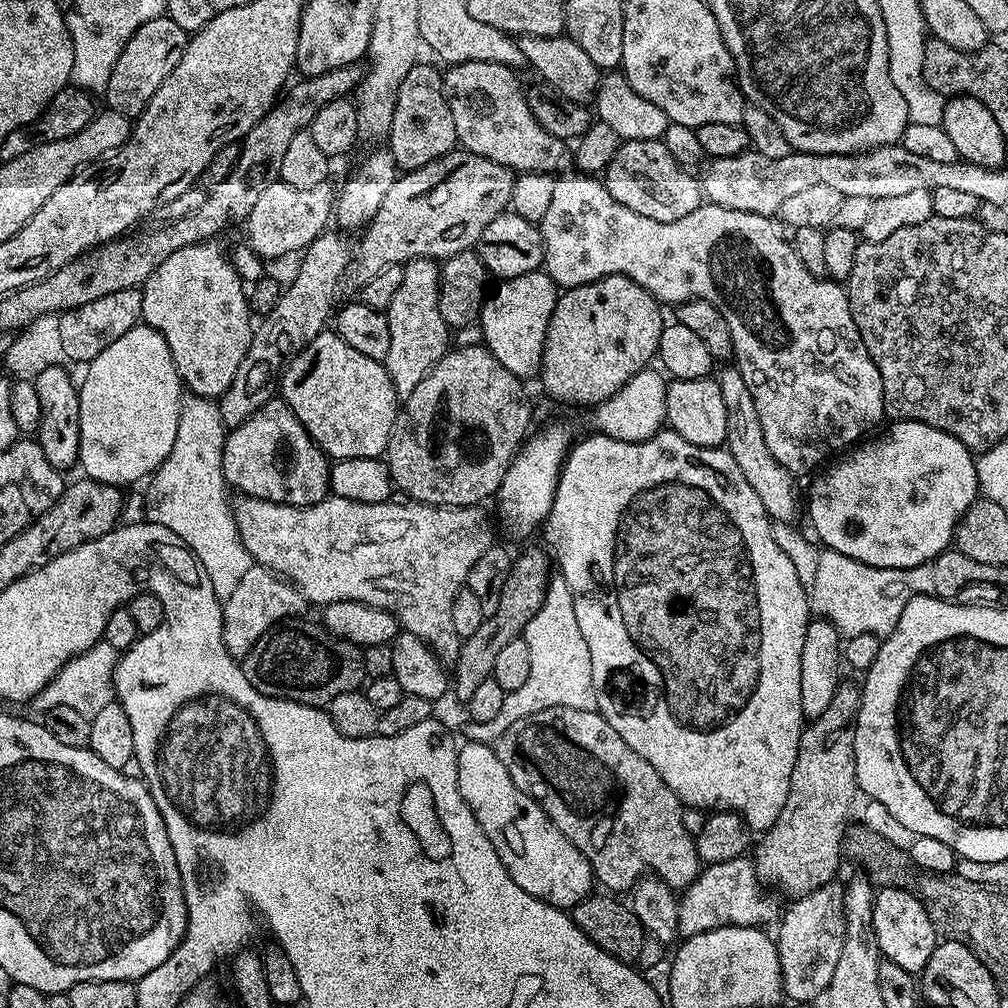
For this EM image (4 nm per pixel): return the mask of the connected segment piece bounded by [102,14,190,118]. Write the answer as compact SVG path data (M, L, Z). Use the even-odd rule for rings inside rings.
M167 14L146 22L146 26L139 28L130 42L126 42L122 54L118 54L118 62L114 62L110 82L102 93L103 99L108 99L107 107L129 118L141 116L150 98L154 98L158 86L162 86L174 66L178 66L189 39L189 33L184 32Z

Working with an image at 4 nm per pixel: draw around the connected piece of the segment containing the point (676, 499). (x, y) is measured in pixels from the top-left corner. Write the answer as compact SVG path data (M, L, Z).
M671 430L656 432L646 441L619 441L601 434L591 435L581 444L571 445L560 471L552 509L543 520L542 533L548 543L547 551L554 554L555 563L556 560L560 563L559 575L570 586L578 627L590 649L596 707L606 722L622 734L622 742L658 770L662 782L674 790L681 804L689 809L737 812L746 818L753 833L763 834L774 826L786 806L800 733L806 724L802 710L802 642L810 619L809 593L794 570L794 562L778 546L772 533L773 521L758 494L754 494L754 486L746 482L746 474L738 470L738 462L734 462L727 447L694 446L694 442L686 442L686 438Z

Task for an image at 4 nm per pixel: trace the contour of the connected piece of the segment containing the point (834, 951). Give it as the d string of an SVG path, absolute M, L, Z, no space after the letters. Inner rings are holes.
M840 882L823 884L807 896L791 901L779 917L780 933L774 939L785 997L792 1000L818 1001L827 993L838 958L841 957L843 940L846 938L846 918L844 917L845 885Z

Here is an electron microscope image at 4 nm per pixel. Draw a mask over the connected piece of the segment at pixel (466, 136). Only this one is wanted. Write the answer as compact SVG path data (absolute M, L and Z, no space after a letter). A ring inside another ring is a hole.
M462 62L451 65L447 71L443 73L442 84L446 89L450 114L454 114L457 141L467 151L478 154L482 158L490 158L502 166L511 168L516 174L525 172L558 173L557 171L564 164L565 141L548 133L535 120L528 105L527 95L522 88L520 92L520 84L516 81L517 73L513 69L494 62Z

